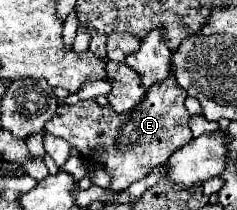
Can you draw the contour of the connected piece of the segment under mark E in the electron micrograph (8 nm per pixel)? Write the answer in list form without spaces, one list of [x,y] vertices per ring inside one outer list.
[[[166,77],[164,81],[152,85],[146,91],[142,105],[132,111],[116,113],[110,105],[100,107],[94,99],[78,101],[76,105],[60,105],[54,117],[46,123],[44,131],[62,137],[80,151],[86,163],[102,165],[112,175],[112,191],[122,191],[130,183],[144,179],[150,169],[168,161],[172,151],[180,149],[192,139],[188,119],[190,113],[184,107],[186,93],[176,85],[176,77]]]

